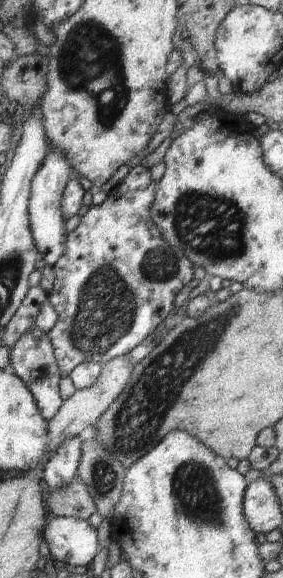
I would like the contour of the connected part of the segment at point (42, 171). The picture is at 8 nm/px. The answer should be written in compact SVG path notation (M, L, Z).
M50 142L46 146L46 158L42 160L42 166L38 168L31 183L29 201L29 231L32 234L36 249L46 262L46 265L54 267L60 260L60 256L66 252L66 240L68 239L65 220L62 218L61 201L68 182L75 176L72 166L68 164L66 156L52 148Z

